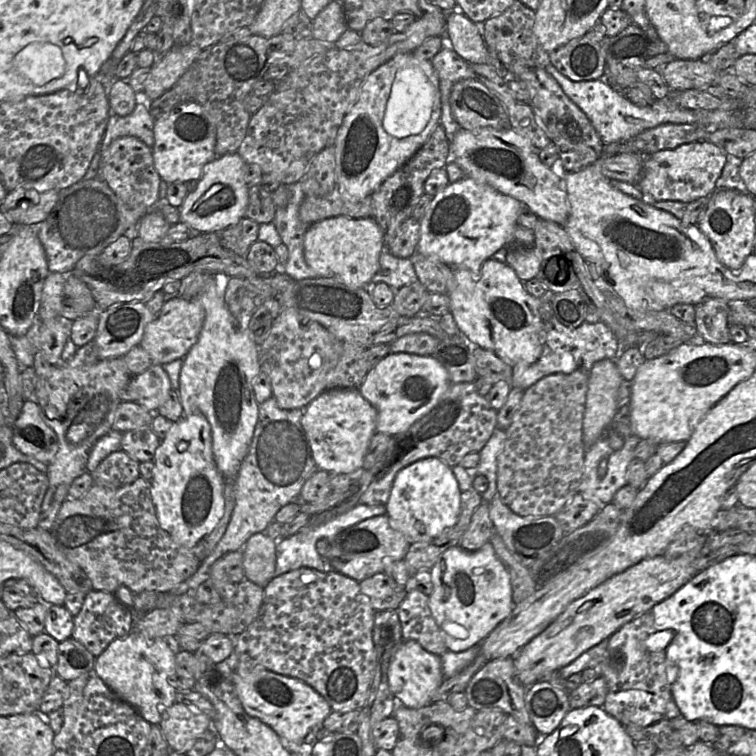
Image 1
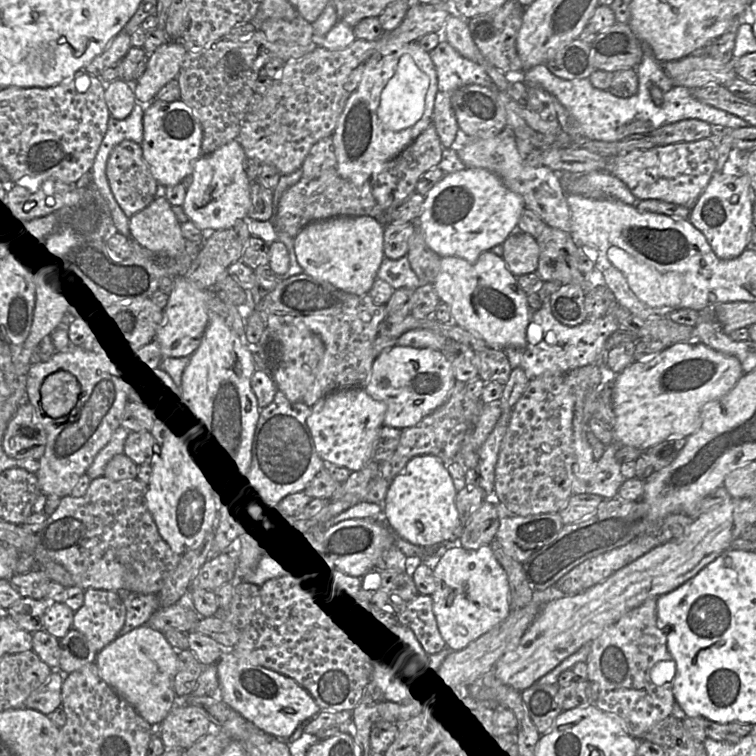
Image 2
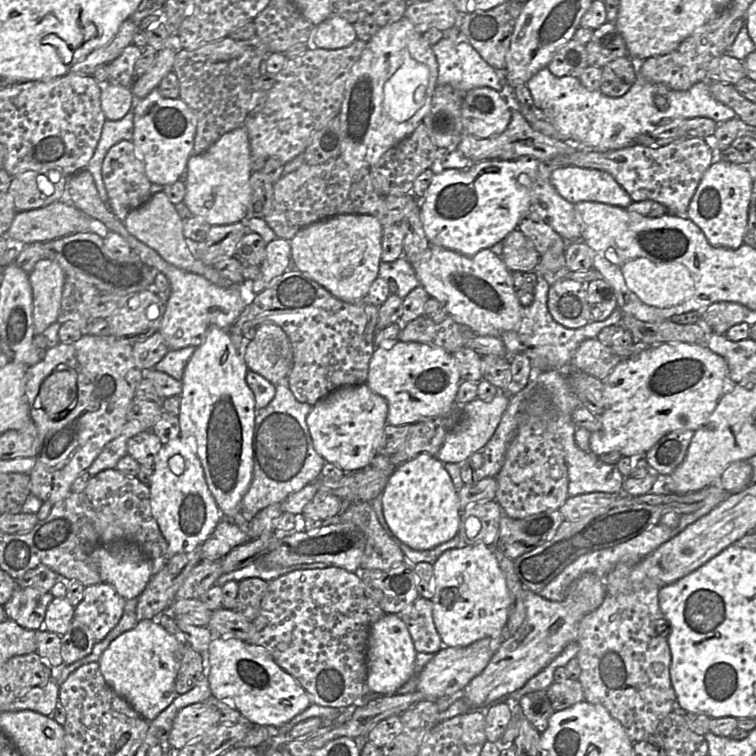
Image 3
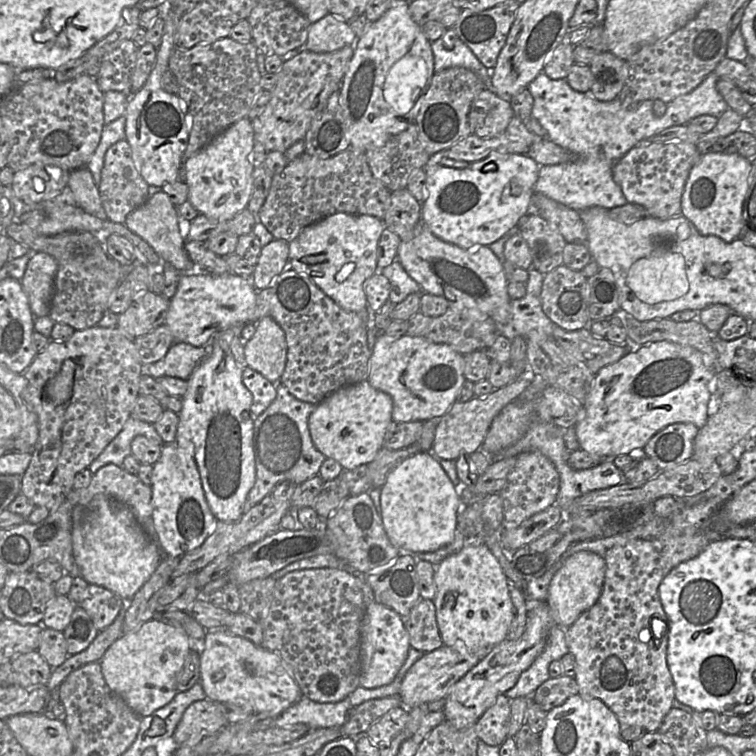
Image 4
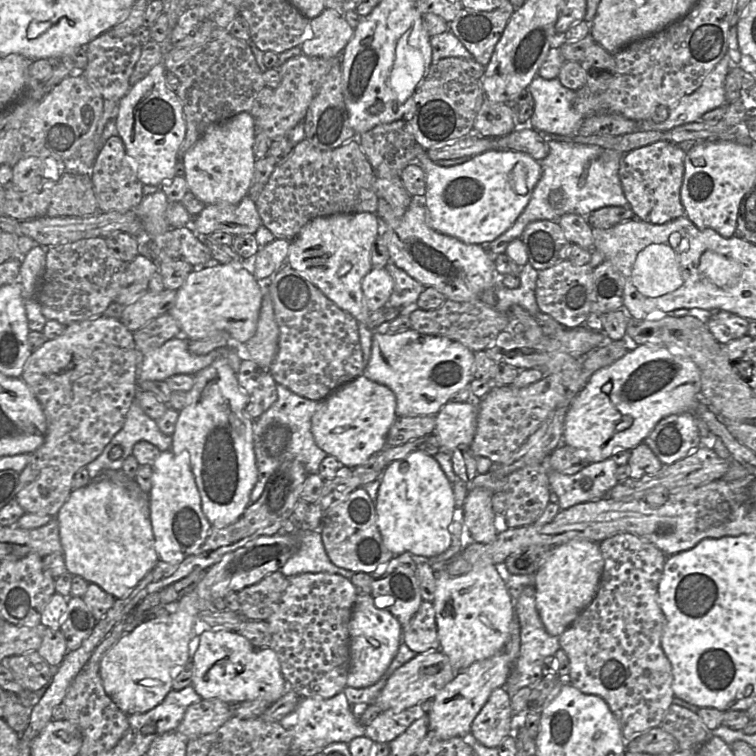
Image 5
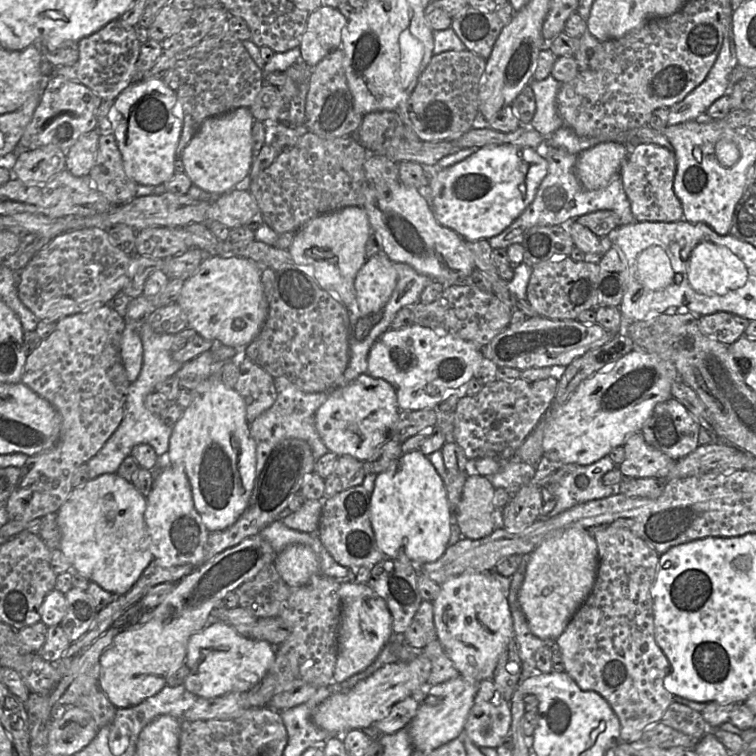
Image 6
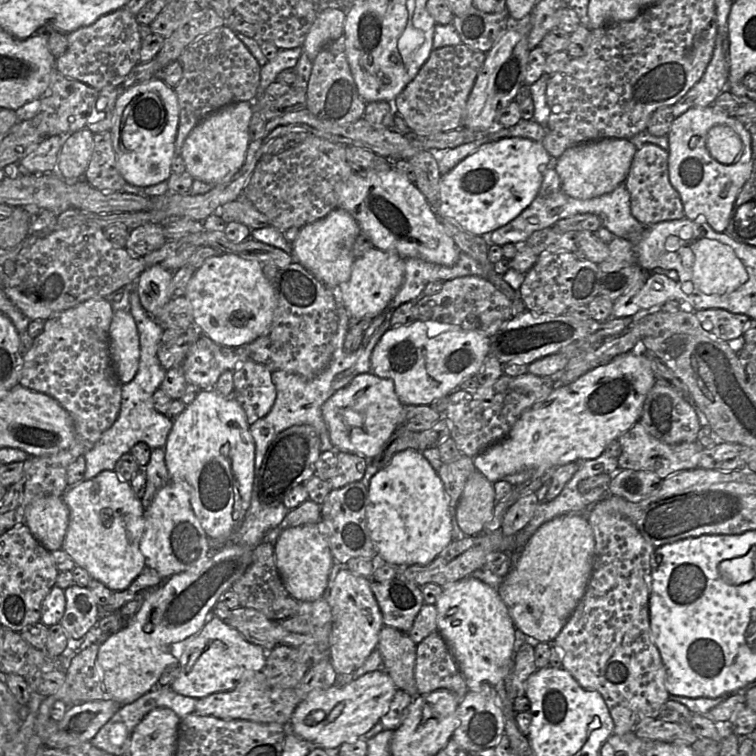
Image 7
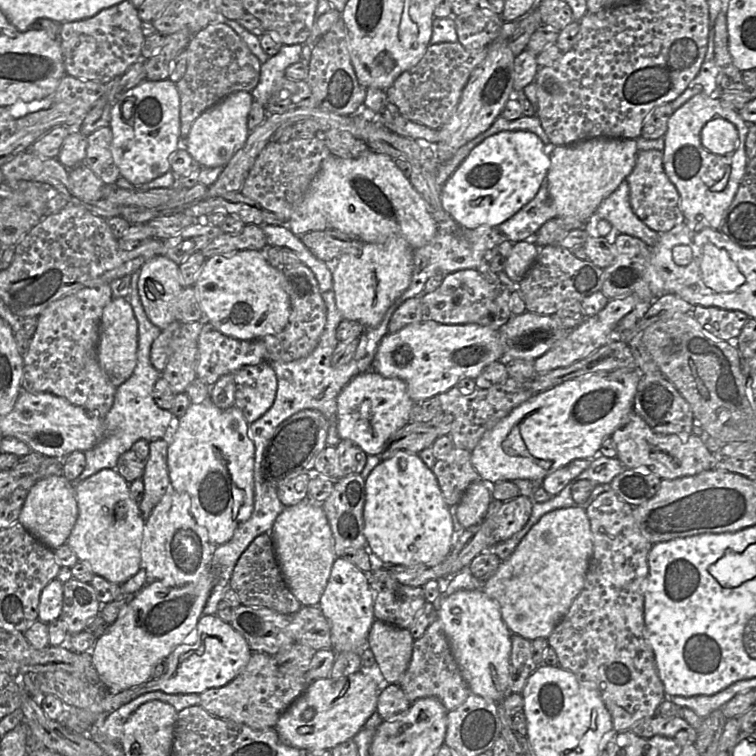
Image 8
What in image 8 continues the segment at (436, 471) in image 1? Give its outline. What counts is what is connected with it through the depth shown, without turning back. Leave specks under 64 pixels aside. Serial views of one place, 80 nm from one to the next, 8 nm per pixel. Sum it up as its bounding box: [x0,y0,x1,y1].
[363,451,453,566]

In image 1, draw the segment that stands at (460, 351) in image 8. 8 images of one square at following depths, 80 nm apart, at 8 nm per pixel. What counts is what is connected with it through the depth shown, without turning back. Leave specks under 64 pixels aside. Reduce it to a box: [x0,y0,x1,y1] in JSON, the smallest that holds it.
[358,353,450,436]

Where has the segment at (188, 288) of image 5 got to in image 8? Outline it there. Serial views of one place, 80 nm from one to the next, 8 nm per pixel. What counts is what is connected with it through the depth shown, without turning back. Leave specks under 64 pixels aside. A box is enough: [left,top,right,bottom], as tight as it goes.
[193,249,290,340]

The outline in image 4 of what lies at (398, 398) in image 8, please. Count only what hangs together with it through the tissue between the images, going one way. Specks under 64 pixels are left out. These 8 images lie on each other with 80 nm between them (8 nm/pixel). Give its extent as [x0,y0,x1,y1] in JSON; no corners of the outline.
[308,380,392,470]

